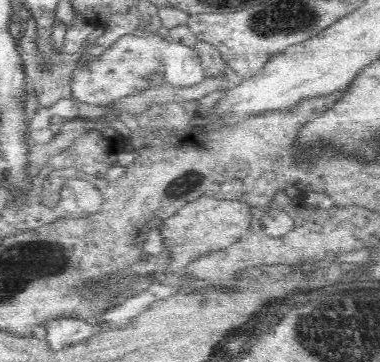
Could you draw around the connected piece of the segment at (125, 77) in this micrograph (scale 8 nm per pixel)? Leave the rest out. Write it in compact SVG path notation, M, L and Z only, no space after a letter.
M154 30L142 36L135 33L123 35L97 57L86 56L86 50L82 50L75 71L70 71L68 77L73 77L70 86L75 99L89 105L107 106L116 99L149 89L151 75L179 87L196 86L206 79L204 67L195 48L160 36Z

